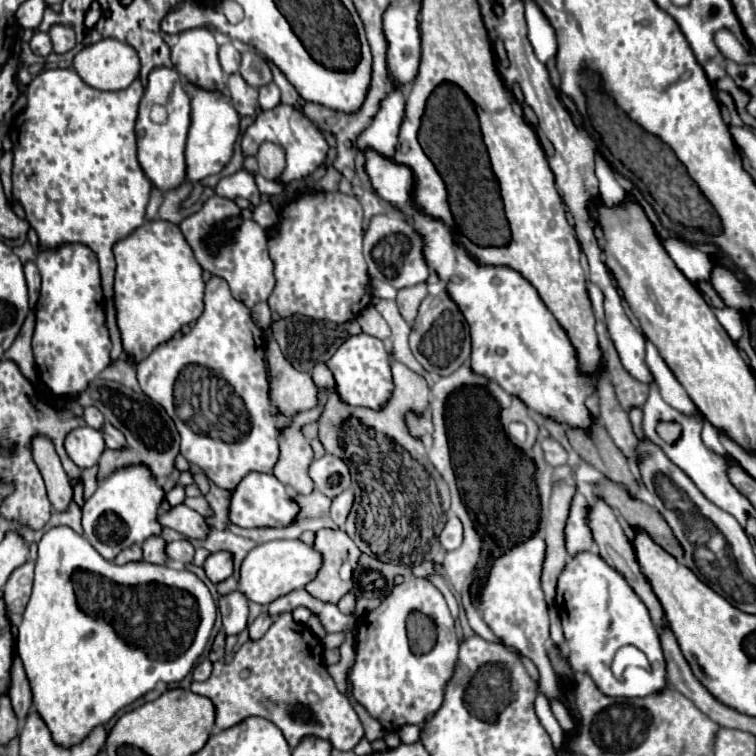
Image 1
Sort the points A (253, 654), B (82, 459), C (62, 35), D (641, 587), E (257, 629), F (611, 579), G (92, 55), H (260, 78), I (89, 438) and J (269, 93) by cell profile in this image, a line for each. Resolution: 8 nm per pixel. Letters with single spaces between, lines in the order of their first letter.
A
B I
C
D
E
F
G
H
J

